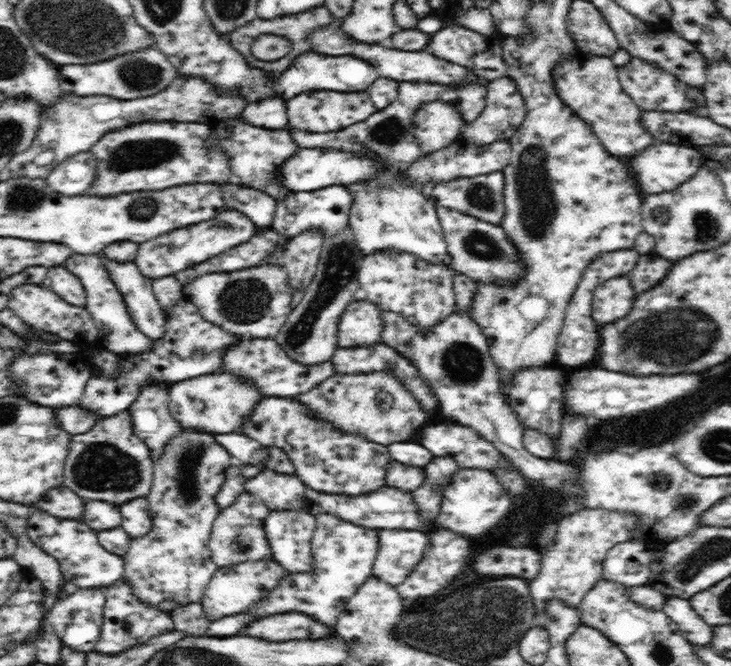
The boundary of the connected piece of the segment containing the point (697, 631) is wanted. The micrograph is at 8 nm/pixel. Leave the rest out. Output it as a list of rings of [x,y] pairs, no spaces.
[[[668,597],[663,612],[678,626],[684,638],[693,645],[706,646],[706,644],[710,644],[712,628],[702,618],[698,618],[698,614],[690,606],[690,600]]]

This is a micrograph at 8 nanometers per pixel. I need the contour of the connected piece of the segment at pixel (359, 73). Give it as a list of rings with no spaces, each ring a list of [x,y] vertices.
[[[314,52],[298,56],[292,66],[288,66],[283,71],[282,78],[278,78],[276,89],[282,92],[284,100],[292,98],[300,92],[310,92],[310,90],[336,90],[336,92],[362,92],[366,90],[376,78],[378,72],[374,66],[360,58],[320,58]]]

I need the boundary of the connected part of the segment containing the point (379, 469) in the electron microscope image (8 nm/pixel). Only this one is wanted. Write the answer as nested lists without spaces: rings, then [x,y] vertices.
[[[265,397],[256,404],[240,433],[266,447],[284,450],[294,465],[293,474],[316,492],[355,497],[386,484],[386,466],[392,460],[386,446],[370,442],[358,433],[334,429],[332,423],[316,417],[308,405],[298,400]]]

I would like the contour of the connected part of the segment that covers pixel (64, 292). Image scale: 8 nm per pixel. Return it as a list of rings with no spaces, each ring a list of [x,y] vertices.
[[[62,266],[50,268],[42,286],[50,288],[52,292],[56,292],[60,298],[64,298],[66,302],[70,302],[74,306],[84,306],[86,304],[86,292],[84,292],[82,282]]]

